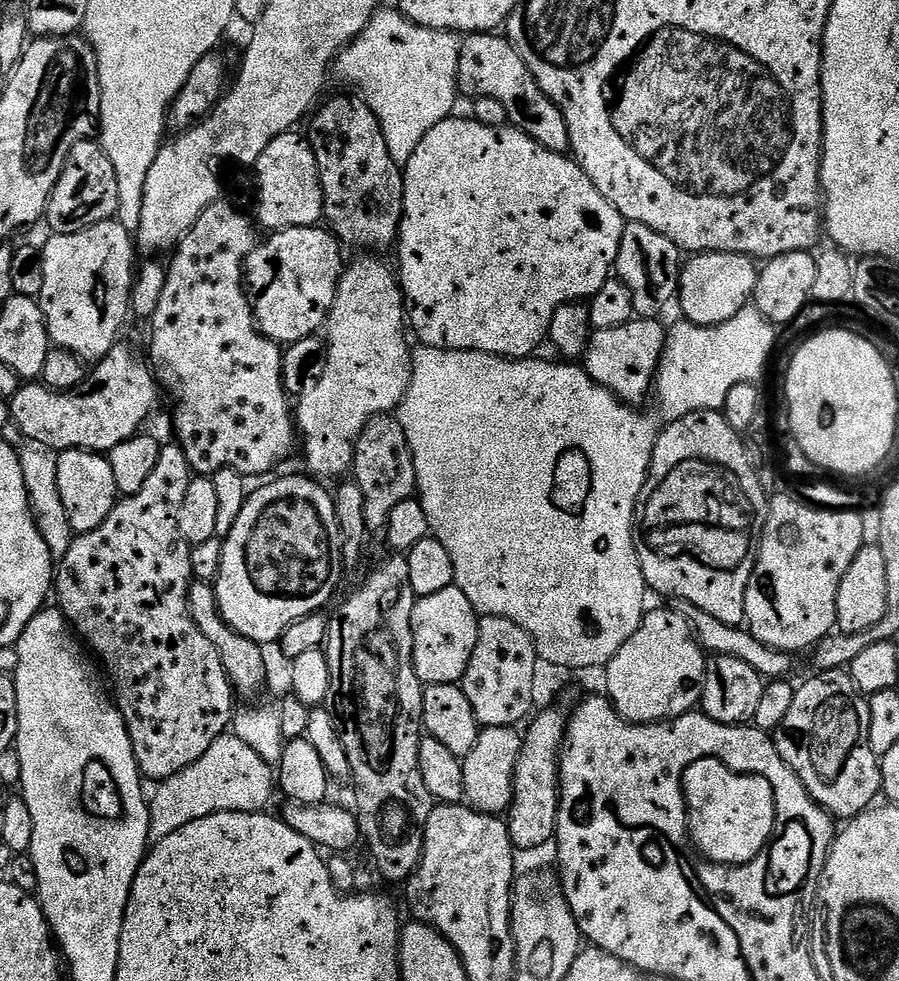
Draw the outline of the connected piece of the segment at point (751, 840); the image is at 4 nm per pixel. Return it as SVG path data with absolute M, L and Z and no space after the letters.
M699 759L684 771L681 784L688 808L688 833L705 859L736 867L751 862L768 844L776 826L776 803L766 778L735 772L718 759Z

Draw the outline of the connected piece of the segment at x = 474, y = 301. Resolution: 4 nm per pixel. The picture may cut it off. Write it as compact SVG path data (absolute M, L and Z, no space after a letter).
M449 118L438 122L438 126L434 126L434 130L430 130L430 134L426 134L426 138L422 138L422 142L418 142L418 150L414 150L414 154L410 154L410 162L403 165L404 173L404 217L400 220L400 235L398 237L398 249L400 248L400 272L398 268L398 279L406 301L406 316L410 321L410 328L416 331L416 336L420 339L419 343L426 348L444 348L448 352L485 352L491 356L506 356L509 360L522 360L531 357L548 339L548 331L550 330L550 322L554 322L554 314L558 310L558 306L566 306L577 302L591 301L594 294L598 294L598 290L602 290L602 286L606 286L606 282L613 275L616 267L616 259L618 258L618 250L622 242L622 234L624 233L625 219L621 216L620 211L612 205L611 202L594 186L594 182L590 182L590 178L575 159L569 158L563 152L551 152L546 150L538 142L534 142L534 138L530 138L525 132L511 126L503 128L495 128L494 126L482 126L477 120L465 118L465 120L456 120L457 118Z

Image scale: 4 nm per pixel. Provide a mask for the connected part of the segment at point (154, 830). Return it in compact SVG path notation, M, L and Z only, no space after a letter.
M227 732L211 743L198 762L161 781L157 788L149 801L151 843L210 813L265 811L276 794L276 772L250 745L235 733Z

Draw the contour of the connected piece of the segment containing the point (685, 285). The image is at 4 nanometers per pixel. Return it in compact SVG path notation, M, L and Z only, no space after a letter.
M702 252L691 257L692 260L680 270L680 291L678 305L684 311L683 319L689 324L714 326L724 324L738 310L749 307L756 294L758 264L753 257L739 256L729 252Z

